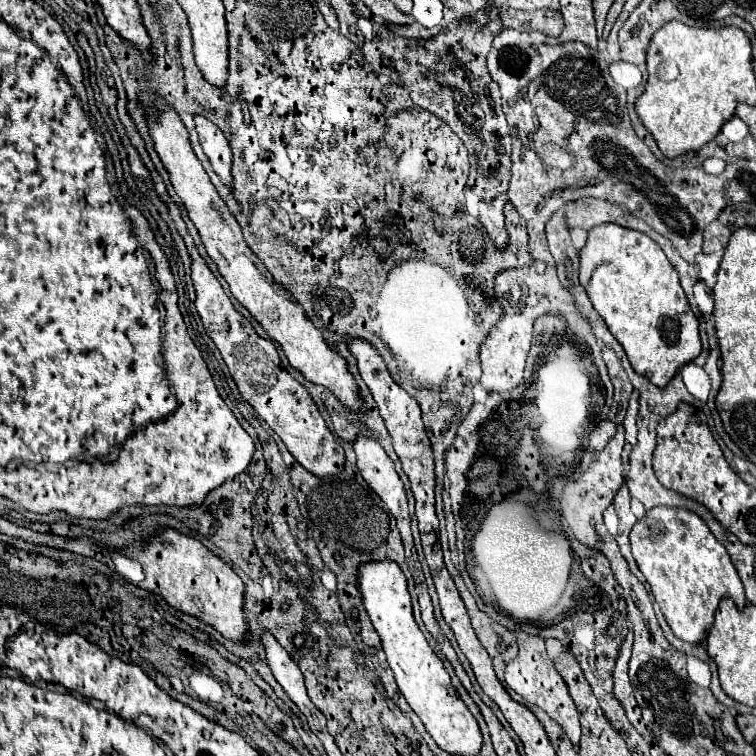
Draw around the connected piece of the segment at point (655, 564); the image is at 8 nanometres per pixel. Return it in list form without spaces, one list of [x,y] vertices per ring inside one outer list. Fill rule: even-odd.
[[[657,506],[649,510],[633,526],[631,552],[667,624],[683,642],[699,644],[707,636],[723,596],[733,598],[737,608],[745,606],[745,590],[727,550],[709,532],[707,524],[687,508]]]

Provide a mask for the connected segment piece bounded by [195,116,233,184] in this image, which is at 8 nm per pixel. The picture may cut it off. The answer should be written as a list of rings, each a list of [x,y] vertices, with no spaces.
[[[195,116],[197,132],[199,132],[199,142],[203,146],[203,152],[207,154],[213,170],[221,176],[223,182],[231,184],[231,148],[225,138],[225,134],[207,118]]]

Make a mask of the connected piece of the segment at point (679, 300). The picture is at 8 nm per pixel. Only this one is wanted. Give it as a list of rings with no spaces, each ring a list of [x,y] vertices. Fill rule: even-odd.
[[[603,224],[589,230],[587,244],[581,248],[579,282],[585,286],[595,310],[603,316],[613,336],[625,348],[631,366],[655,386],[665,386],[681,366],[693,362],[701,352],[699,320],[693,314],[687,296],[679,284],[677,270],[661,248],[645,234],[615,224]]]

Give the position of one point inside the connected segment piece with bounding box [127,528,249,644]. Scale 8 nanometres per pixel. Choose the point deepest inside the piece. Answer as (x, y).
(171, 562)

